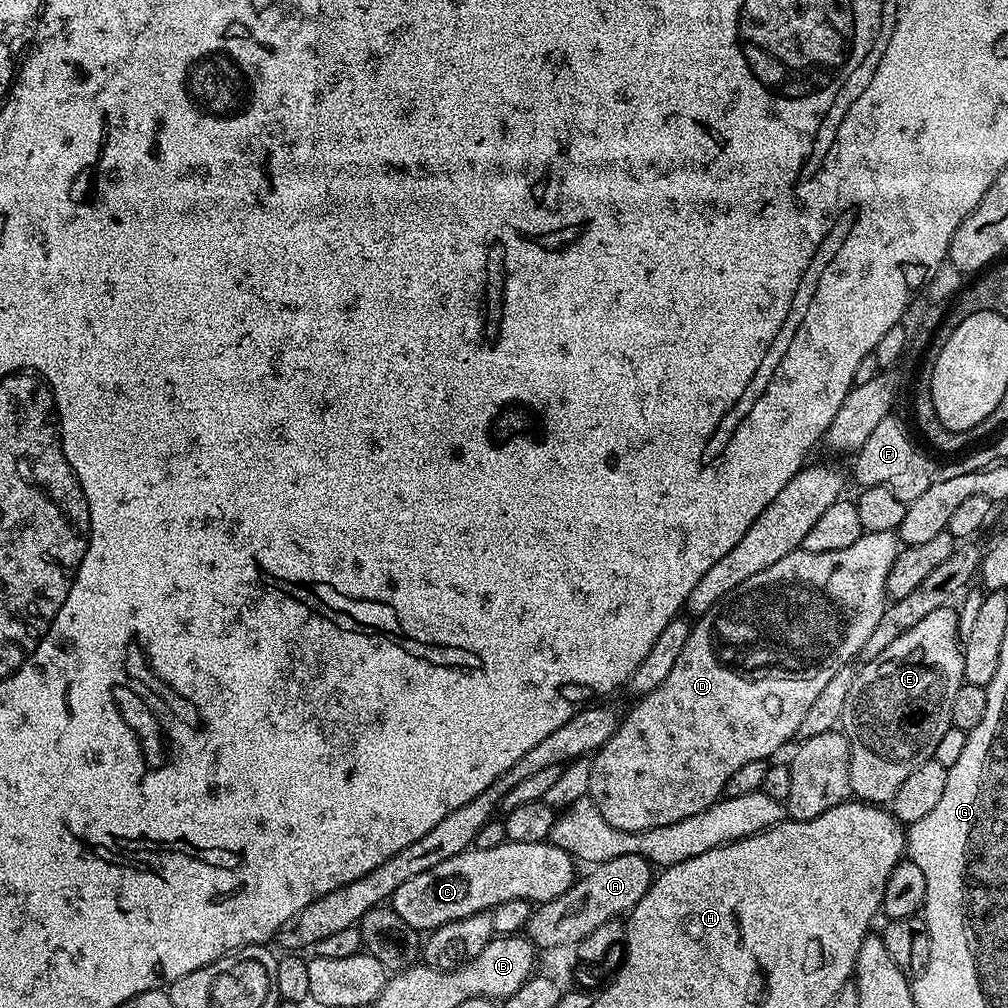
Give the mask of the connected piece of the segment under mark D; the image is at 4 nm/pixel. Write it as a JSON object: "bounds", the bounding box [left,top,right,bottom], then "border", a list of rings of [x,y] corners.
{"bounds":[588,532,901,832],"border":[[[865,532],[863,536],[858,538],[858,542],[854,542],[854,546],[846,546],[846,550],[830,550],[826,554],[814,554],[797,550],[786,554],[786,558],[774,562],[774,566],[766,566],[766,570],[762,570],[759,574],[754,574],[754,578],[746,578],[746,582],[742,582],[742,586],[738,586],[738,590],[730,590],[730,594],[726,594],[726,598],[722,598],[722,602],[718,602],[713,606],[705,616],[699,617],[692,624],[692,633],[690,638],[686,638],[686,647],[682,649],[682,654],[678,654],[678,662],[674,662],[674,667],[670,669],[670,674],[662,682],[662,686],[658,686],[658,690],[650,690],[650,694],[639,697],[635,701],[636,705],[629,710],[621,719],[620,727],[616,733],[610,738],[610,742],[606,742],[600,747],[599,752],[591,757],[592,769],[590,770],[590,782],[588,795],[592,797],[592,801],[598,806],[598,810],[602,810],[602,818],[606,818],[606,822],[610,822],[610,826],[614,826],[618,830],[630,830],[631,832],[645,832],[654,826],[670,826],[670,822],[682,822],[682,818],[690,818],[690,814],[698,814],[698,810],[706,810],[706,806],[710,806],[715,800],[724,796],[724,787],[726,782],[730,782],[730,774],[734,774],[734,770],[738,770],[746,762],[758,762],[759,760],[768,760],[772,755],[787,742],[791,736],[795,737],[799,733],[802,726],[802,718],[806,718],[806,713],[810,711],[810,705],[818,699],[818,694],[830,683],[830,678],[834,678],[834,674],[838,674],[838,670],[849,667],[853,663],[852,659],[860,656],[860,651],[866,645],[866,638],[870,638],[870,634],[874,630],[874,626],[878,626],[878,618],[882,618],[886,607],[886,574],[890,574],[890,566],[894,562],[894,558],[899,554],[901,545],[898,543],[896,532]]]}

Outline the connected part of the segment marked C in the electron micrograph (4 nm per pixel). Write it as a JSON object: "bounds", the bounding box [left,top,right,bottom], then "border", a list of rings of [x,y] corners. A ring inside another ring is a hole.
{"bounds":[390,840,578,934],"border":[[[509,840],[494,850],[471,847],[467,852],[410,878],[394,890],[390,906],[410,927],[421,934],[446,926],[454,918],[486,912],[511,900],[526,900],[539,906],[566,894],[578,879],[577,861],[572,855],[550,842],[514,842]]]}

